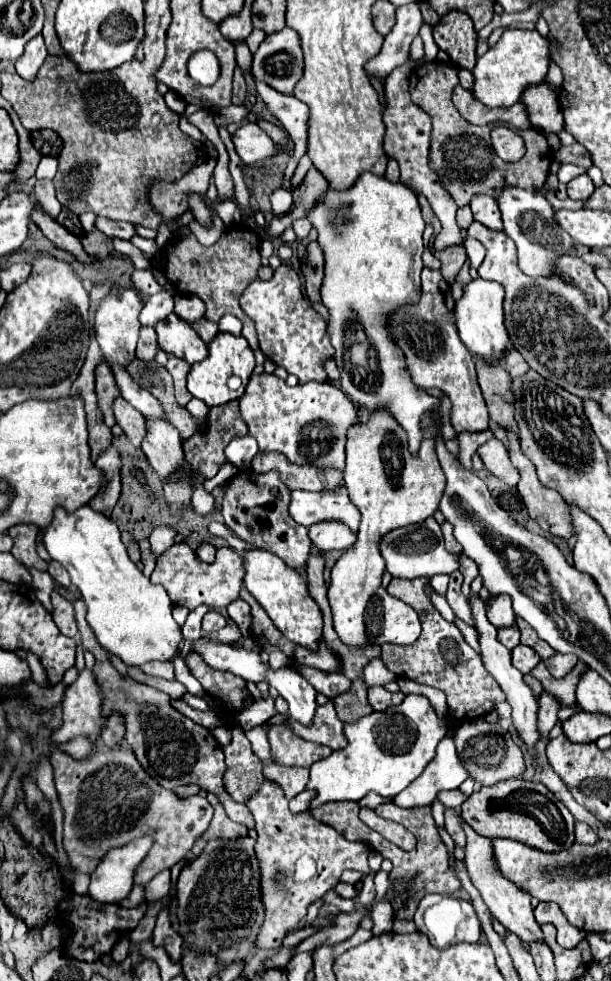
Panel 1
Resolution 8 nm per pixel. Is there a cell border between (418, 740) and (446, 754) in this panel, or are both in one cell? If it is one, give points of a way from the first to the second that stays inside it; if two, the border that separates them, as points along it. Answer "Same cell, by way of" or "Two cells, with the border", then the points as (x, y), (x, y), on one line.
Two cells, with the border (391, 799), (400, 794), (400, 792), (403, 792), (413, 781), (416, 781), (416, 778), (420, 777), (424, 768), (434, 759), (438, 744), (447, 737)

